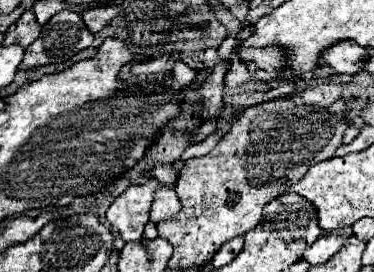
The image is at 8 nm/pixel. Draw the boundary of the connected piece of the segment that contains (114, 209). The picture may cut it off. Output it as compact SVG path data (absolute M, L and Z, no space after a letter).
M151 177L145 185L133 185L121 193L107 209L107 223L119 231L121 239L127 243L139 243L143 239L143 227L149 221L149 209L153 203L155 191L163 187L173 187Z

